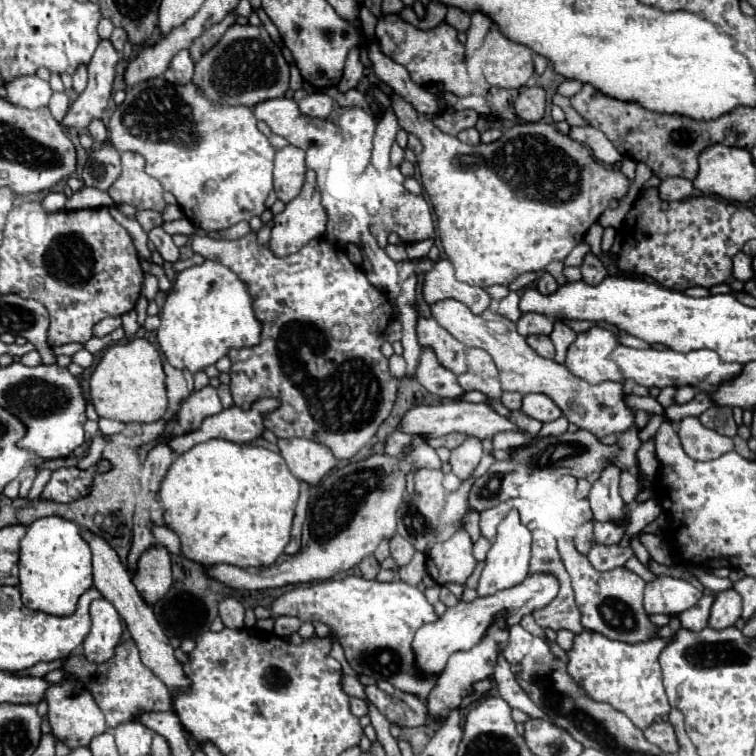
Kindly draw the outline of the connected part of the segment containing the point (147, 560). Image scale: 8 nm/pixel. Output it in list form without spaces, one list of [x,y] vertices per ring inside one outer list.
[[[152,545],[146,549],[138,559],[136,573],[132,573],[132,583],[148,605],[162,599],[172,585],[172,563],[168,549],[162,545]]]

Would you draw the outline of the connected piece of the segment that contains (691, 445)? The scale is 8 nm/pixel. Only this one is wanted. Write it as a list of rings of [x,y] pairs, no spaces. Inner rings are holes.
[[[684,417],[678,425],[678,437],[686,455],[696,461],[718,459],[720,455],[734,449],[730,437],[706,429],[704,425],[700,425],[698,417]]]

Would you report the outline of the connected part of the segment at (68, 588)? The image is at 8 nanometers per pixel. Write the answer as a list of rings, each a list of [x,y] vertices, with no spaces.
[[[44,517],[28,527],[20,541],[20,583],[22,603],[32,611],[66,617],[72,615],[80,595],[92,587],[90,547],[80,537],[80,527],[62,517]]]

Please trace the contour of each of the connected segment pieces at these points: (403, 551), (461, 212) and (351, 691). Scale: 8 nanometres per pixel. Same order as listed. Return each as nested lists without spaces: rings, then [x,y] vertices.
[[[394,535],[392,539],[390,539],[390,553],[392,553],[392,557],[394,557],[394,561],[402,567],[402,565],[406,565],[410,559],[412,559],[412,555],[414,555],[414,547],[410,545],[410,541],[406,541],[404,537],[398,537],[398,535]]]
[[[392,93],[390,101],[398,125],[422,141],[424,151],[418,155],[422,187],[432,201],[444,253],[452,261],[458,281],[468,285],[482,289],[496,283],[510,285],[526,271],[538,273],[544,271],[550,261],[562,261],[584,239],[588,227],[608,209],[610,199],[620,199],[628,191],[630,183],[616,167],[602,167],[592,159],[588,147],[562,135],[550,123],[518,123],[506,129],[494,143],[466,145],[434,127],[432,121],[420,115],[400,95]]]
[[[344,677],[342,679],[342,687],[344,687],[344,691],[348,693],[348,695],[352,695],[352,697],[360,697],[360,699],[364,699],[364,701],[368,701],[366,699],[366,693],[364,693],[364,685],[358,681],[358,677]]]

